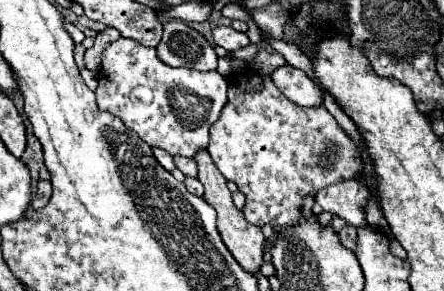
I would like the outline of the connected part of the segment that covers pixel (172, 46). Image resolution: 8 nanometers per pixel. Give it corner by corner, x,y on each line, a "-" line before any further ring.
171,19
163,25
163,39
157,45
157,57
169,67
187,67
195,71
217,69
217,53
211,43
179,19

